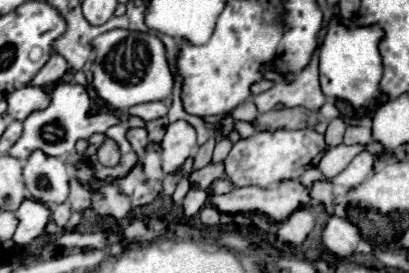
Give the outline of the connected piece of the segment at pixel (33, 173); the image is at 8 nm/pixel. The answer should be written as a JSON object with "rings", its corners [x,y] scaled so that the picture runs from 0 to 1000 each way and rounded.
{"rings":[[[83,553],[59,604],[59,670],[88,736],[161,744],[166,663],[166,604],[147,575]]]}

